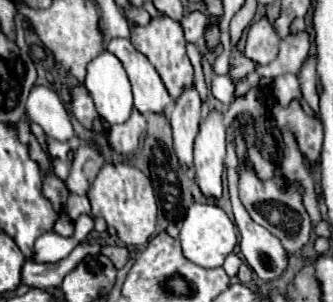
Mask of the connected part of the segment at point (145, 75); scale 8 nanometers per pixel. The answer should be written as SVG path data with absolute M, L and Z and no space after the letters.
M114 38L106 48L122 60L128 72L134 92L134 108L142 114L164 114L172 98L148 58L140 54L128 38Z

